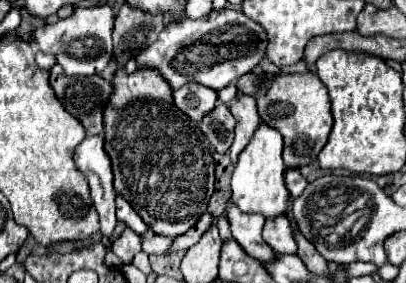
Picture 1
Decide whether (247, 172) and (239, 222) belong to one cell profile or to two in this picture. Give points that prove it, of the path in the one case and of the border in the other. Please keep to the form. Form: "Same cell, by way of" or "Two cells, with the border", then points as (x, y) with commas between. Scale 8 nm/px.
Two cells, with the border (231, 204), (236, 205), (242, 212), (245, 213), (261, 214), (265, 218), (265, 221)

